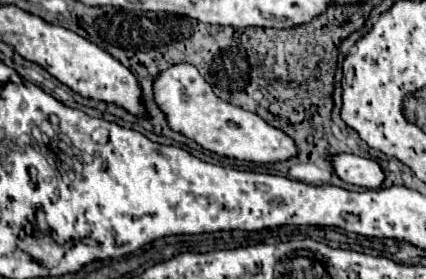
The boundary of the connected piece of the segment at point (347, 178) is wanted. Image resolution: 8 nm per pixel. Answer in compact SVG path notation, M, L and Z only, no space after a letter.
M328 154L326 160L332 164L334 174L346 184L362 186L362 188L380 188L384 182L382 168L370 160L354 154Z

